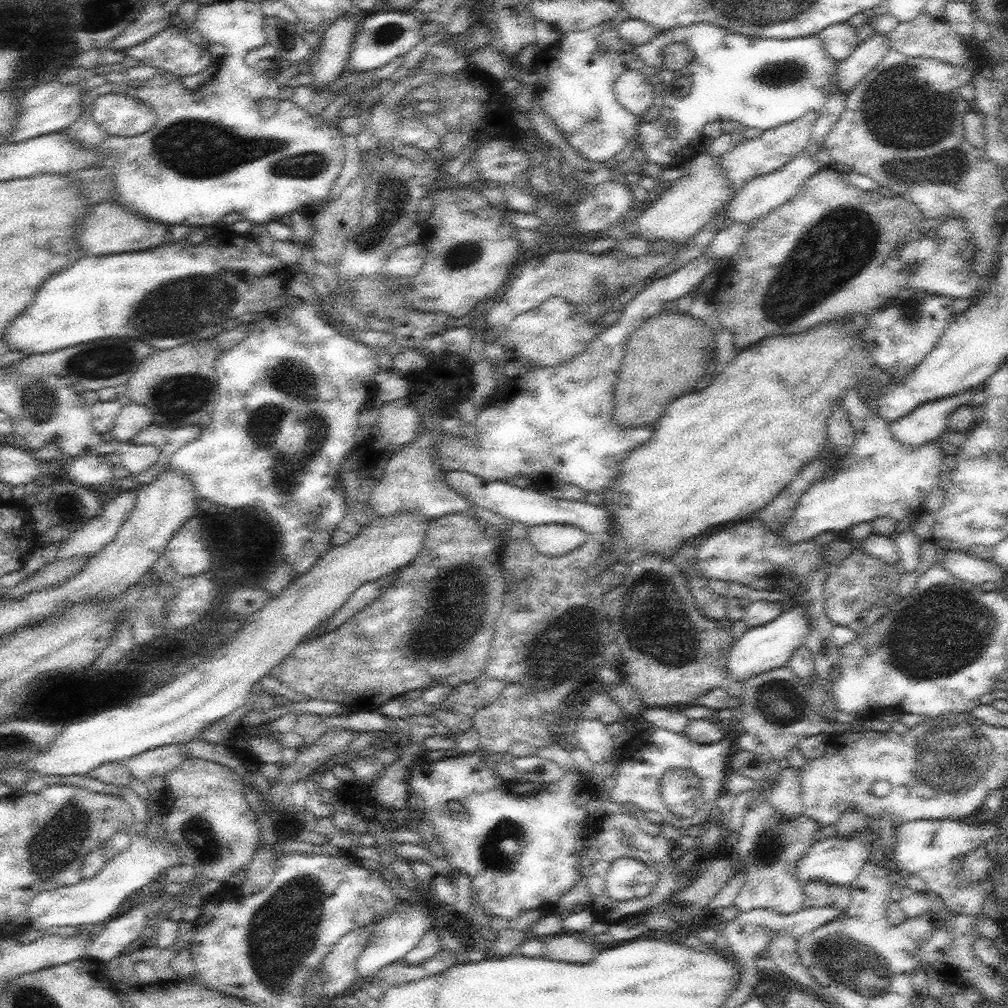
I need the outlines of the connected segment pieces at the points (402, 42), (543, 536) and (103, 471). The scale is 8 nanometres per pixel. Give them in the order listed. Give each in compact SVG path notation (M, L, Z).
M378 8L376 11L367 13L361 21L352 45L349 62L356 72L386 66L396 56L402 57L423 40L424 36L420 30L422 30L422 23L412 14L412 11Z
M541 524L528 527L527 537L546 556L562 556L584 544L587 533L568 524Z
M94 453L69 458L63 471L68 480L82 486L94 486L94 489L98 488L98 484L112 484L115 479L113 464L106 456Z

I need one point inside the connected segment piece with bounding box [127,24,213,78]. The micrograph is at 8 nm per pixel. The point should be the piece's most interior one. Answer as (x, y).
(171, 49)

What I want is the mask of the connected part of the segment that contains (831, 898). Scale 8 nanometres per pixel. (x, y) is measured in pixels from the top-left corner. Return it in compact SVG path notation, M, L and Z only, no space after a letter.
M816 879L805 884L805 908L833 906L844 909L851 901L851 888Z

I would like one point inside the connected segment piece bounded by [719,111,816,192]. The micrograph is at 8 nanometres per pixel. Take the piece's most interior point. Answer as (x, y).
(769, 152)

